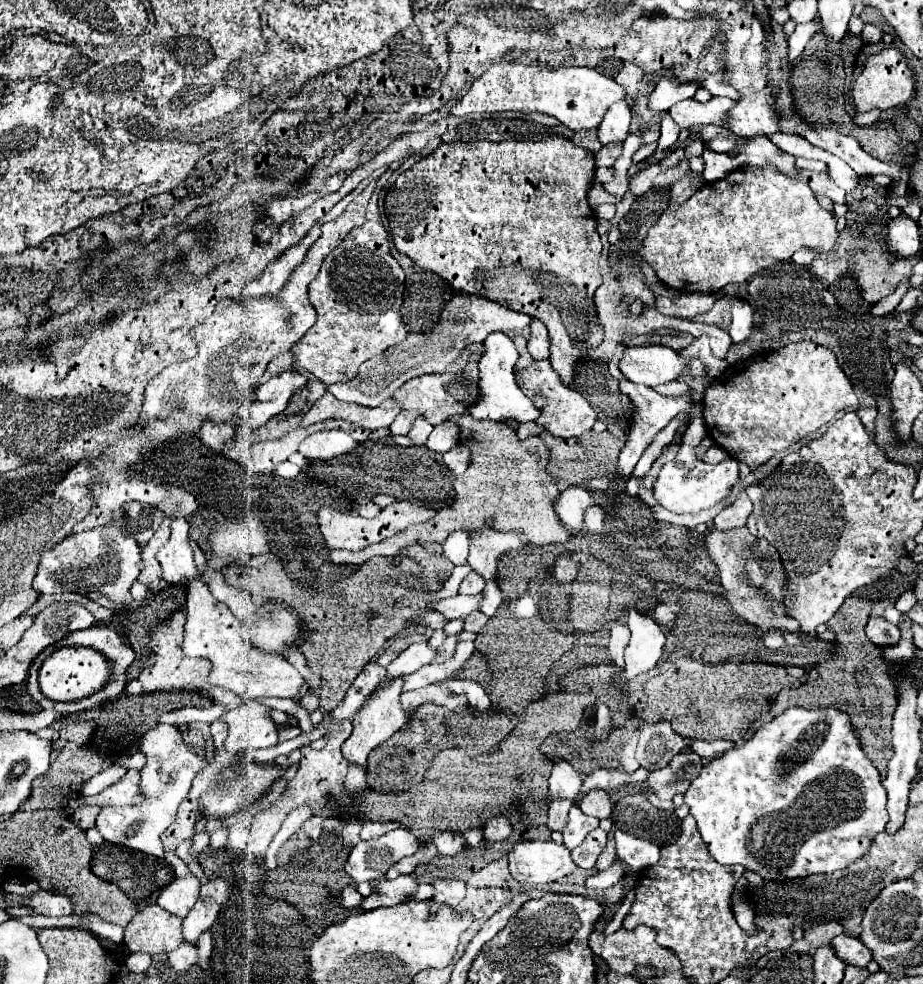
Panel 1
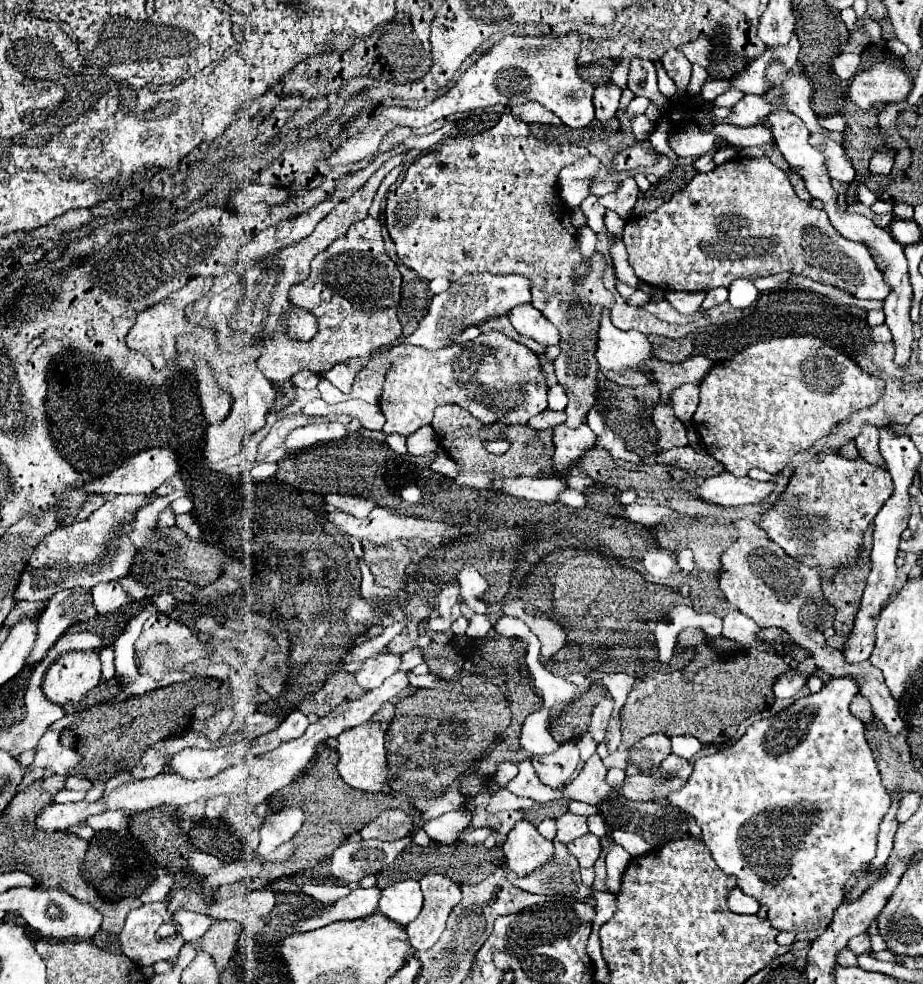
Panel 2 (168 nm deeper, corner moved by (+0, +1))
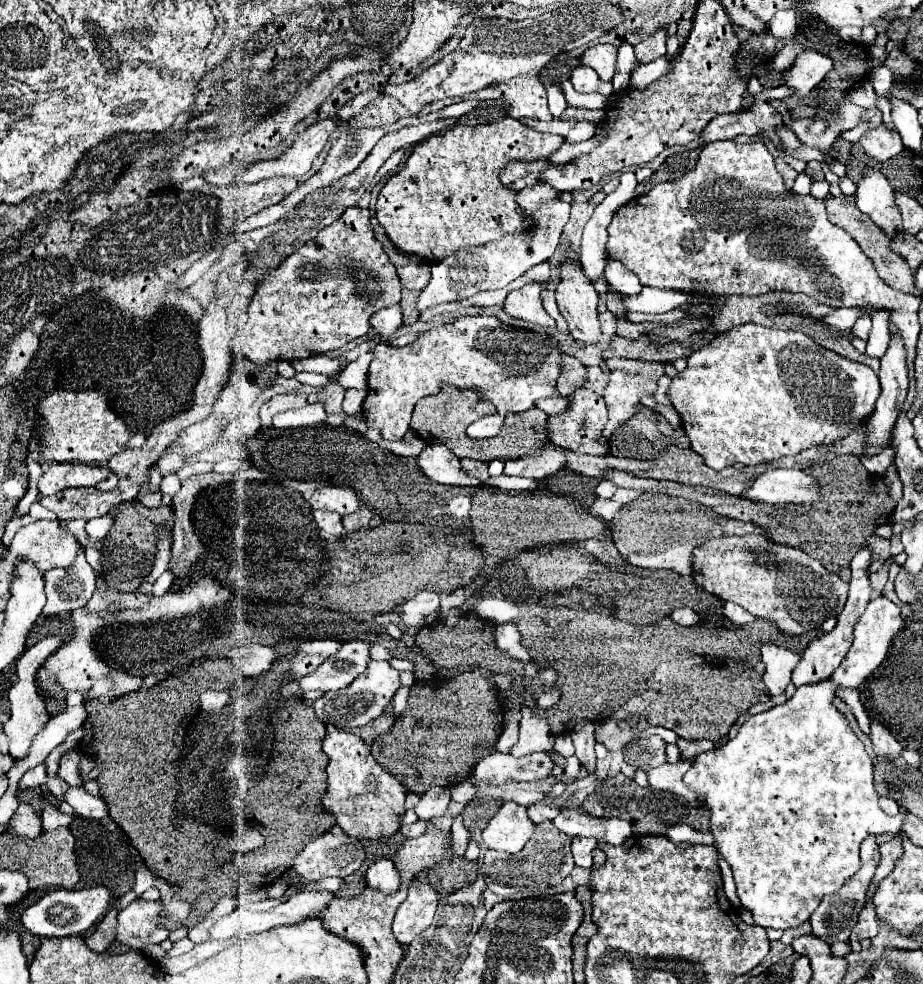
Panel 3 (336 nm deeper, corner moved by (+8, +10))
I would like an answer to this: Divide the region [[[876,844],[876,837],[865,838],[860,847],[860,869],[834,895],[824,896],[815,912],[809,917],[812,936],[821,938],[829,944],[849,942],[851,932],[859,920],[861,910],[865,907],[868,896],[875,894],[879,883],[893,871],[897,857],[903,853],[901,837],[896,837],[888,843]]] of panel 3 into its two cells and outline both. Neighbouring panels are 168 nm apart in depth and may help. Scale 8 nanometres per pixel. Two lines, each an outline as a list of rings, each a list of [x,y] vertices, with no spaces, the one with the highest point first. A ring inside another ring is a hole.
[[[870,835],[865,838],[860,847],[860,869],[843,885],[834,895],[824,896],[815,912],[809,917],[812,927],[812,936],[821,938],[829,944],[835,942],[849,942],[851,932],[859,920],[861,910],[868,900],[868,889],[875,877],[878,860],[880,859],[879,848],[876,837]]]
[[[896,835],[891,842],[881,844],[878,848],[880,859],[875,870],[875,877],[868,889],[869,897],[875,894],[881,880],[893,871],[897,857],[903,853],[901,837]]]

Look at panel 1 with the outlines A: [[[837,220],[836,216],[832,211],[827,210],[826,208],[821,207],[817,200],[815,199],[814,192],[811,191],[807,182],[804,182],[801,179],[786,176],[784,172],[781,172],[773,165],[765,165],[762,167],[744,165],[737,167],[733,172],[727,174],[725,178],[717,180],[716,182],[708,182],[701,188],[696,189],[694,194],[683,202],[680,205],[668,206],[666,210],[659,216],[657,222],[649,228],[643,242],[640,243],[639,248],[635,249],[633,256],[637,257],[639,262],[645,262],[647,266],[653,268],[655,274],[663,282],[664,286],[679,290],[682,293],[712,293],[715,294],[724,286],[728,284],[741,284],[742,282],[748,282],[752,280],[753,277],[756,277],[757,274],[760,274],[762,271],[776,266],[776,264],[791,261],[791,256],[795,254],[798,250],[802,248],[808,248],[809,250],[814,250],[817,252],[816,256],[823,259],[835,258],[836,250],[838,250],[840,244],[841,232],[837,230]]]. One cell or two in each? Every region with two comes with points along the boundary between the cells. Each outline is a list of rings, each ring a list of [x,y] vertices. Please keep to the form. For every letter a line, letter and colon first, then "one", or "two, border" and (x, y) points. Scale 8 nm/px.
A: one

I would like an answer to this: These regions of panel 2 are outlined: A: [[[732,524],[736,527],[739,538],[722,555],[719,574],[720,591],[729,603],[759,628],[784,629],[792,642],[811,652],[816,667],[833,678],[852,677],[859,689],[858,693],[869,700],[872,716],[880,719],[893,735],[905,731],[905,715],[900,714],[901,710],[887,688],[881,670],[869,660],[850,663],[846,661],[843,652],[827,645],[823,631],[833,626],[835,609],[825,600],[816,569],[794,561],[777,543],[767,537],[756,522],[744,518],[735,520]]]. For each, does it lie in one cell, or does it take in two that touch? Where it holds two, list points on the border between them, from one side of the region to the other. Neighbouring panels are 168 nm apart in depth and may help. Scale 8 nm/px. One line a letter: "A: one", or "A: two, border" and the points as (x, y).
A: one

